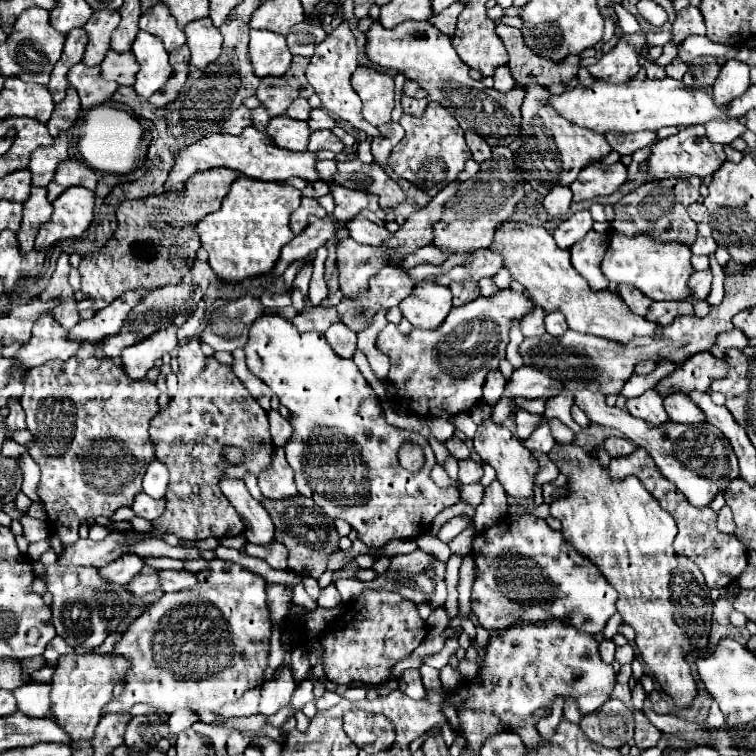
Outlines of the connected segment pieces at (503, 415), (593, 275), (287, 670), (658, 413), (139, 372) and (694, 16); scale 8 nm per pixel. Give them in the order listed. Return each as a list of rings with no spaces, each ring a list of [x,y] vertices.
[[[503,397],[503,399],[493,407],[491,419],[493,419],[495,423],[503,423],[511,413],[513,413],[513,399],[511,399],[511,397]]]
[[[589,231],[585,235],[585,239],[577,241],[571,247],[571,265],[575,267],[575,271],[581,277],[585,277],[585,281],[593,289],[609,287],[609,281],[605,279],[605,275],[601,273],[601,267],[599,267],[607,245],[609,245],[607,235],[597,233],[597,231]]]
[[[281,665],[273,679],[263,683],[263,693],[261,693],[261,703],[259,703],[259,713],[263,715],[273,715],[281,707],[285,707],[291,699],[291,693],[295,689],[295,679],[291,673],[291,667]]]
[[[649,389],[639,397],[627,399],[627,411],[633,417],[645,419],[649,425],[661,425],[669,419],[663,409],[663,397],[655,389]]]
[[[167,325],[165,329],[155,331],[145,341],[127,347],[121,353],[123,367],[133,379],[143,379],[147,369],[153,367],[155,359],[161,359],[163,353],[171,353],[177,347],[177,325]]]
[[[693,5],[681,9],[673,23],[673,43],[681,43],[689,35],[705,35],[705,19],[701,11]]]

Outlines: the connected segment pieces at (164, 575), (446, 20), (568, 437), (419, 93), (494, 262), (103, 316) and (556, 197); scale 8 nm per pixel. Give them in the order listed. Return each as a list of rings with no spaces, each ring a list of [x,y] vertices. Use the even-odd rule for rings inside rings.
[[[185,569],[161,571],[161,589],[165,593],[177,593],[183,589],[193,589],[197,583],[199,583],[199,579],[197,579],[197,573],[193,573],[193,571],[185,571]]]
[[[453,3],[453,5],[449,5],[445,11],[441,11],[441,13],[437,13],[437,15],[433,15],[433,19],[429,21],[429,23],[433,23],[441,33],[445,33],[445,35],[453,35],[453,31],[455,31],[455,23],[457,23],[457,15],[463,11],[463,3]]]
[[[549,419],[549,425],[551,425],[551,435],[555,437],[557,443],[563,445],[563,443],[571,443],[575,439],[575,433],[559,419]]]
[[[407,79],[407,81],[405,81],[405,85],[403,85],[403,93],[409,95],[409,97],[419,97],[419,99],[421,99],[421,97],[423,97],[423,99],[427,97],[427,91],[421,89],[419,83],[417,83],[415,79]]]
[[[479,249],[479,251],[473,253],[473,257],[469,259],[467,265],[455,267],[455,269],[451,269],[445,275],[435,277],[433,281],[435,283],[441,283],[441,285],[449,285],[453,281],[459,281],[461,283],[461,281],[467,281],[467,279],[479,281],[483,277],[495,277],[495,273],[501,267],[503,267],[503,257],[501,255],[497,255],[491,249]]]
[[[133,289],[127,291],[125,295],[117,297],[111,305],[103,307],[101,311],[97,311],[93,317],[77,323],[71,331],[69,331],[69,339],[77,339],[77,341],[87,341],[87,343],[97,343],[103,341],[109,335],[115,335],[117,331],[121,331],[129,311],[141,301],[141,291]]]
[[[555,183],[555,185],[549,189],[543,205],[545,205],[545,209],[547,209],[549,215],[557,217],[557,215],[565,215],[565,213],[567,213],[567,209],[569,209],[569,205],[571,205],[571,199],[573,199],[571,187],[569,187],[569,185]]]

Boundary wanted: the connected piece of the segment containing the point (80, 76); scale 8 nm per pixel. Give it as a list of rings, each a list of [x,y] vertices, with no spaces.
[[[83,63],[75,65],[67,73],[67,81],[69,81],[71,87],[77,89],[83,109],[91,109],[95,105],[101,105],[101,103],[109,101],[111,95],[115,93],[115,89],[119,87],[113,81],[105,81],[101,77],[99,67],[85,67]]]

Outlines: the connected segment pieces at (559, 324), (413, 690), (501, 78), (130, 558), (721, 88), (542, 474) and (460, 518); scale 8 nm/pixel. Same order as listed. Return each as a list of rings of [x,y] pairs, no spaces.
[[[547,313],[545,315],[545,327],[547,327],[547,333],[549,335],[563,335],[563,331],[567,329],[567,323],[565,323],[565,317],[561,313]]]
[[[407,669],[401,677],[399,677],[399,689],[413,697],[413,699],[421,699],[425,695],[425,687],[421,683],[421,677],[419,677],[419,669]]]
[[[507,65],[497,67],[493,79],[495,79],[495,87],[499,87],[499,91],[509,91],[515,85],[513,83],[513,77],[511,77],[511,71],[509,71]]]
[[[123,555],[119,561],[111,563],[109,567],[103,567],[101,575],[113,579],[115,583],[129,583],[129,579],[133,579],[133,575],[137,575],[143,567],[145,561],[137,559],[137,555],[127,555],[127,557]]]
[[[729,59],[725,65],[721,65],[719,77],[713,83],[713,99],[717,99],[719,103],[729,103],[729,99],[735,99],[737,95],[745,93],[747,87],[749,65],[737,59]]]
[[[539,455],[539,469],[535,473],[535,485],[545,485],[545,483],[553,483],[559,475],[559,467],[545,455]]]
[[[457,515],[457,517],[453,517],[453,519],[449,519],[441,529],[439,529],[439,533],[437,533],[437,537],[441,539],[441,541],[451,541],[455,535],[459,535],[463,529],[467,529],[469,527],[469,517],[465,517],[465,515]]]

